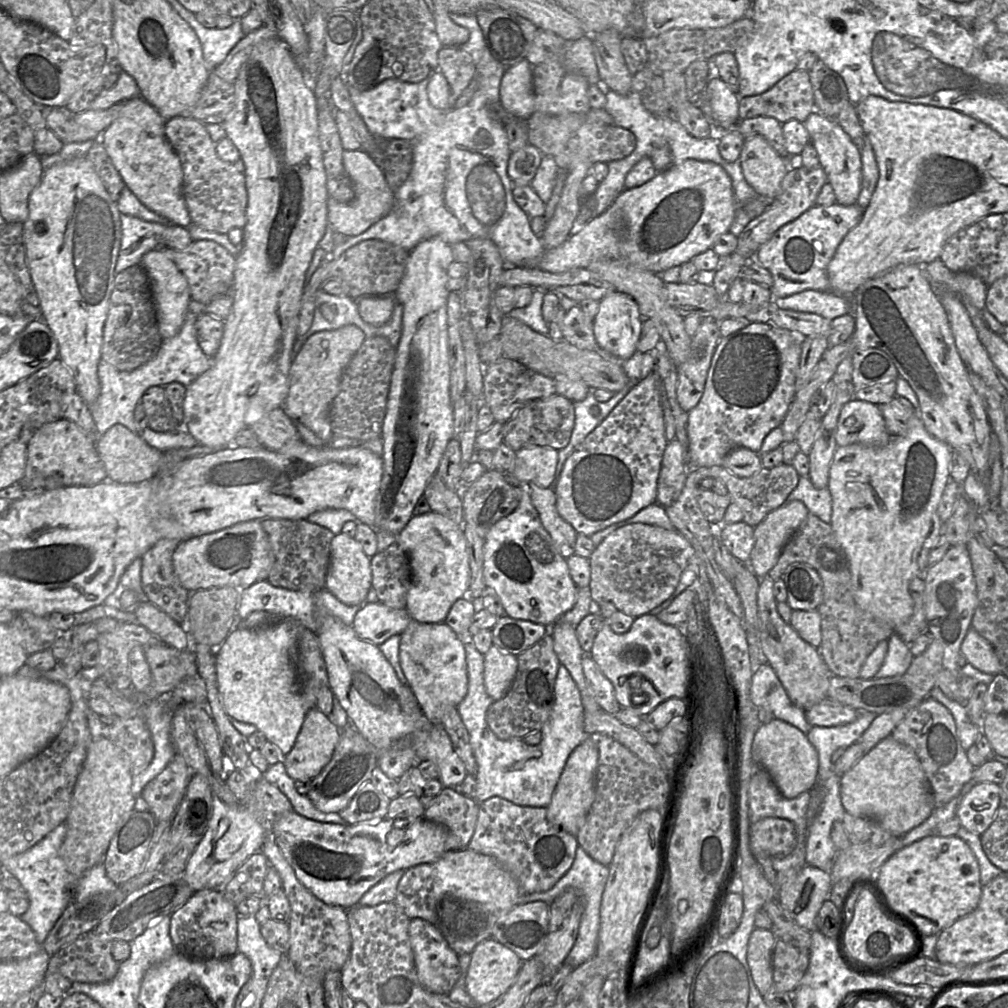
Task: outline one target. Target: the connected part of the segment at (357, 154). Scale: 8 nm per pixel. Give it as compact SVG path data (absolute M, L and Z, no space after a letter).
M362 149L343 151L343 166L354 188L354 198L347 202L338 202L332 197L327 201L327 220L330 229L345 237L357 236L367 230L379 219L387 215L394 203L394 191L389 187L383 170Z

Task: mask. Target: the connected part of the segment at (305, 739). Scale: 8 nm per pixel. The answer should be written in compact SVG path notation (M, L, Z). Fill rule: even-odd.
M310 709L293 748L283 756L287 774L294 781L316 777L331 760L340 731L320 710Z

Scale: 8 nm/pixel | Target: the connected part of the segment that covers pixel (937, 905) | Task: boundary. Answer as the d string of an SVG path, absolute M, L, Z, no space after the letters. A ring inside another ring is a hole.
M926 836L893 854L878 870L876 881L890 906L909 916L924 936L939 934L959 918L976 909L982 893L979 865L968 844L959 837Z

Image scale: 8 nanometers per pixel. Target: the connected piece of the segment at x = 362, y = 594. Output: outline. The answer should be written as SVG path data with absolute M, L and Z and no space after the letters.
M340 533L332 539L325 588L348 606L367 603L372 588L371 558L364 553L361 544L354 537Z

